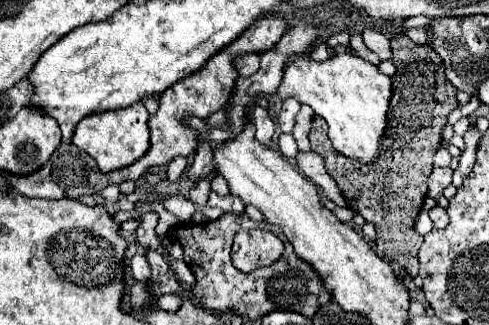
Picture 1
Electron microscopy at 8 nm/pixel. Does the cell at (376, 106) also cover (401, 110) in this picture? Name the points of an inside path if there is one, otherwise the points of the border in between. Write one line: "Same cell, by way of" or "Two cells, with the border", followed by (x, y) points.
Two cells, with the border (377, 162), (381, 155), (381, 146), (385, 142), (385, 132), (389, 123), (389, 108), (391, 107), (393, 95), (392, 78)

